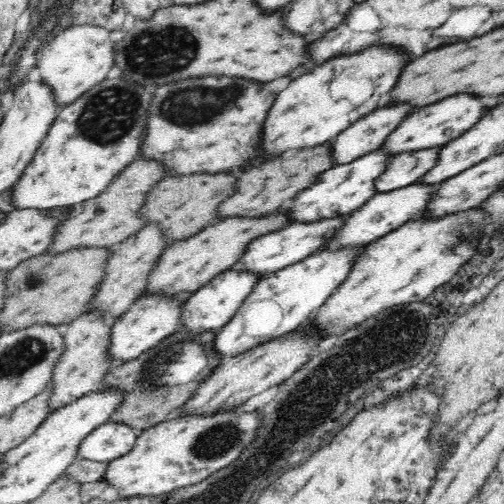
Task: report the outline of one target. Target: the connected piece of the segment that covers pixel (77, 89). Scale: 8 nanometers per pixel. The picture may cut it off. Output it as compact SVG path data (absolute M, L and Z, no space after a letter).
M88 24L66 28L60 31L52 41L48 41L39 56L40 81L46 87L50 87L54 103L60 108L71 105L77 98L95 87L100 81L103 81L108 71L115 64L114 51L112 50L114 50L114 35L104 28L95 28L94 26L88 26Z

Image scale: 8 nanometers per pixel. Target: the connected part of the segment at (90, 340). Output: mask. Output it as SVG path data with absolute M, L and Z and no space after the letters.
M84 312L78 318L68 323L68 329L64 334L64 350L58 356L52 378L50 378L49 388L52 391L48 398L50 410L62 408L77 398L98 390L102 384L104 374L113 366L108 361L108 344L110 344L110 328L114 324L115 318L106 318L96 315L96 313Z

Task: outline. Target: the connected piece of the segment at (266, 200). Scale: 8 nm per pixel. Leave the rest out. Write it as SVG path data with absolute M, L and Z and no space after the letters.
M330 142L293 153L288 152L277 159L264 161L249 171L237 174L234 194L218 204L215 221L230 217L263 217L282 210L293 200L297 192L313 185L321 172L333 167L332 159L328 156L330 156Z

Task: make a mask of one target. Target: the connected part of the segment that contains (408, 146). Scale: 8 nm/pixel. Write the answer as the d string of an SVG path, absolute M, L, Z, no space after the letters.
M460 94L460 96L450 96L446 100L440 100L438 104L418 108L416 112L411 112L402 119L402 122L399 122L386 141L382 142L380 149L394 156L403 152L443 147L446 143L465 134L485 115L485 103L482 98L474 95Z

